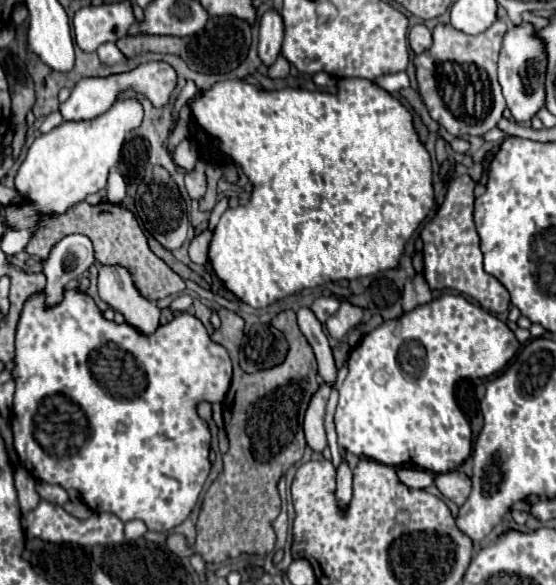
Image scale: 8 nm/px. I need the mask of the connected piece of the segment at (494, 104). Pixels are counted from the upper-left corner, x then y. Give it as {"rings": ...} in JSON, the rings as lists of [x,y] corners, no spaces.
{"rings":[[[501,19],[479,35],[465,35],[463,31],[453,29],[453,25],[439,23],[433,29],[431,51],[415,57],[417,85],[429,115],[455,137],[485,135],[499,123],[505,111],[505,99],[497,83],[497,57],[503,31],[507,31],[507,25]]]}

